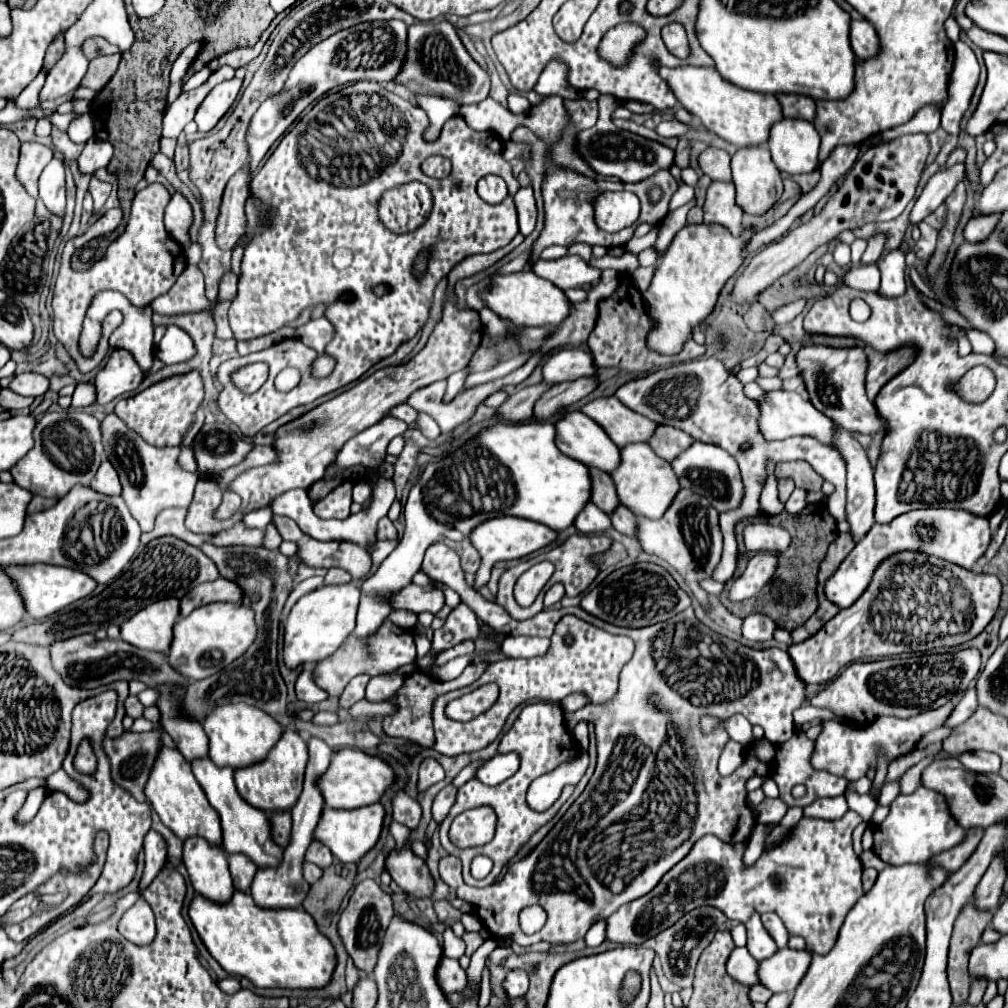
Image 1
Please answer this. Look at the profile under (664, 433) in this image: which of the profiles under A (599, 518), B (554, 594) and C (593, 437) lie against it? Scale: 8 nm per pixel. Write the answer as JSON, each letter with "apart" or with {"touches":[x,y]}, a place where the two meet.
{"A":"apart","B":"apart","C":"apart"}

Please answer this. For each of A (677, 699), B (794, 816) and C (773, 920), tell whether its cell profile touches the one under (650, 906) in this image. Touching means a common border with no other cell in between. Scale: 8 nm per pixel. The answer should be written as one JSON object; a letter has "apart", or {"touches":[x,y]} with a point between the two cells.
{"A":{"touches":[656,884]},"B":{"touches":[796,823]},"C":{"touches":[780,919]}}

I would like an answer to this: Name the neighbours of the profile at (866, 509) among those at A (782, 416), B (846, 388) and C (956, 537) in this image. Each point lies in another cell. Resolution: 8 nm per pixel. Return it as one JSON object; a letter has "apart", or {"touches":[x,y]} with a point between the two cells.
{"A":{"touches":[835,436]},"B":{"touches":[845,429]},"C":{"touches":[866,532]}}

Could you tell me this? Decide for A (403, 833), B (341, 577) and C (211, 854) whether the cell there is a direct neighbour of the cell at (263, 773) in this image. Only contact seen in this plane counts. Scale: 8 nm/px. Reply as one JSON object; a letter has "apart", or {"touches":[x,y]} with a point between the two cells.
{"A":"apart","B":"apart","C":"apart"}

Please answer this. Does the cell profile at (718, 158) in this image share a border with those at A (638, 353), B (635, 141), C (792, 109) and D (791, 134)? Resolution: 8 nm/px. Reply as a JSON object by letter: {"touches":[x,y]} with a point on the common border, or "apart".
{"A":"apart","B":"apart","C":"apart","D":"apart"}

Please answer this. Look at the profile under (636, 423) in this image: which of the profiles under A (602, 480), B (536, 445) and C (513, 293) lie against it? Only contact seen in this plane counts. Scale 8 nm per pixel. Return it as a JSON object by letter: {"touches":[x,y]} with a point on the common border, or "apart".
{"A":"apart","B":"apart","C":"apart"}

